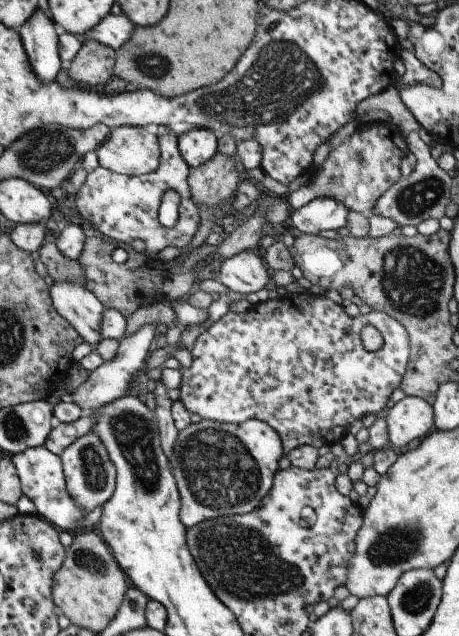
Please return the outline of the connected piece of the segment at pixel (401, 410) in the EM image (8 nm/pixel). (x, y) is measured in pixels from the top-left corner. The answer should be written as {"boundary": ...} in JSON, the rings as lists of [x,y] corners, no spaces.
{"boundary":[[[406,396],[395,402],[384,420],[389,443],[403,447],[431,431],[434,425],[432,405],[420,397]]]}

